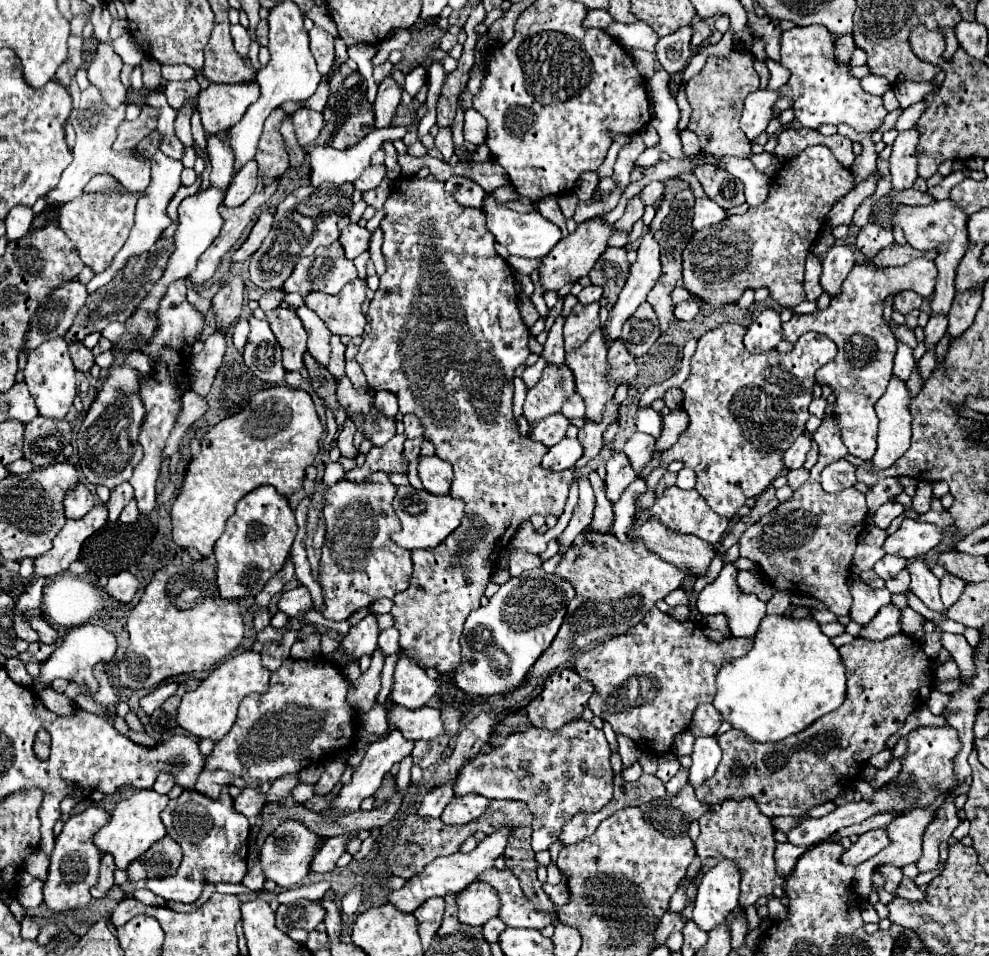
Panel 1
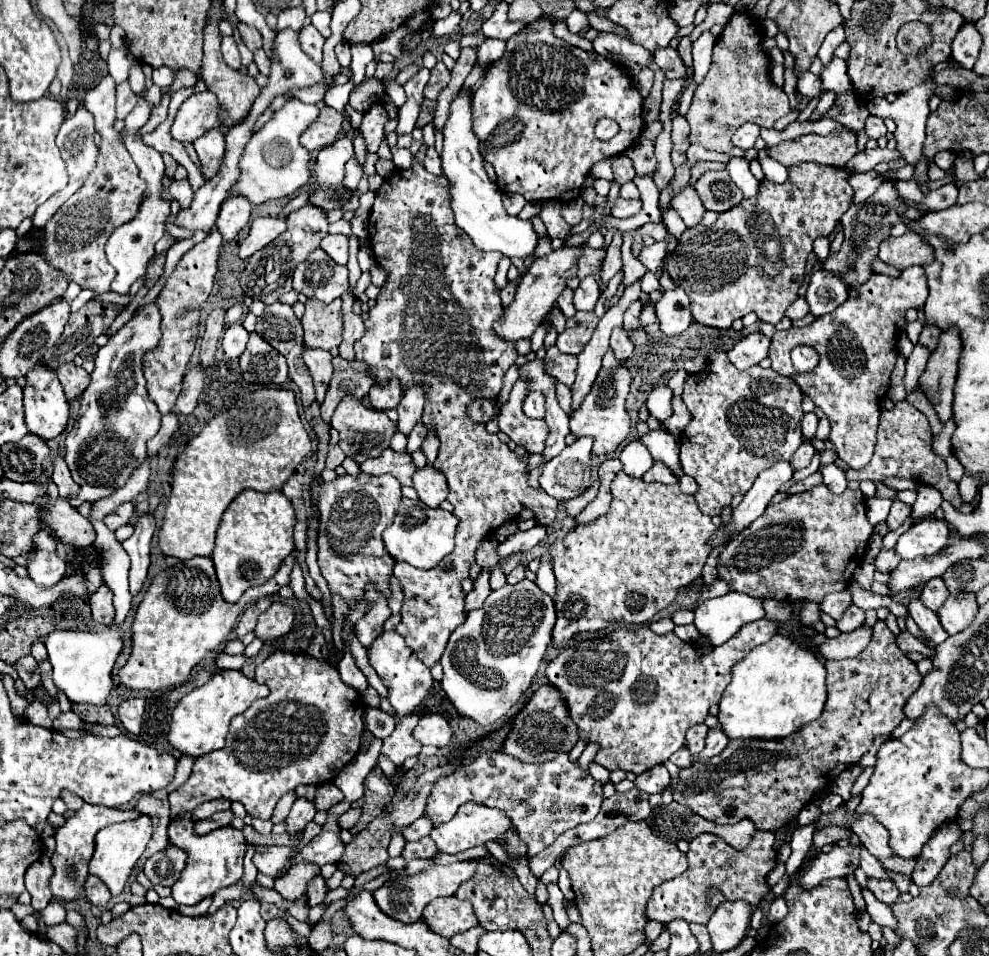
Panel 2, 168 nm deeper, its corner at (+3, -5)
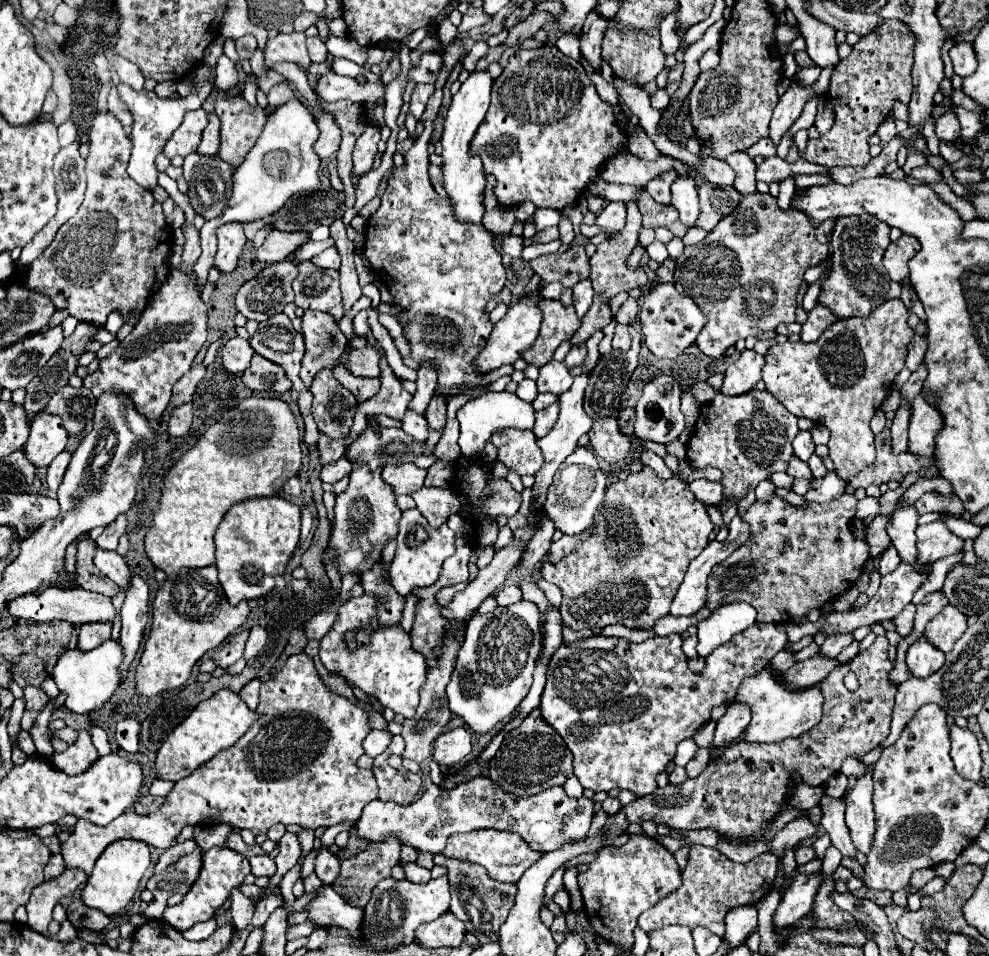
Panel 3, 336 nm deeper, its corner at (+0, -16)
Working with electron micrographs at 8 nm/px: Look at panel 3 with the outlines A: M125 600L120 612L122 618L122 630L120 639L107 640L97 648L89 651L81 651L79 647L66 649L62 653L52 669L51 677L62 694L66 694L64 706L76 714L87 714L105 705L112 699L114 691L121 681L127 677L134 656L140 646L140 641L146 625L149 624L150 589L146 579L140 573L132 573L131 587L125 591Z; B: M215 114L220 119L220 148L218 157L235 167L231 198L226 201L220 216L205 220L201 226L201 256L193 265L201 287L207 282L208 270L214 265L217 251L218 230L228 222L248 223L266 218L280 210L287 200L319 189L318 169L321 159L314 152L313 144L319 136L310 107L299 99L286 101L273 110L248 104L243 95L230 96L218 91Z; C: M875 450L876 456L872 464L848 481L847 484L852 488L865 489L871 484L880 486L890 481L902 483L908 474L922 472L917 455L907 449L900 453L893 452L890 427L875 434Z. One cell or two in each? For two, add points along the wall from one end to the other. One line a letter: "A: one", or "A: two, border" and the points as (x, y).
A: two, border (120, 639), (120, 645), (124, 653), (119, 667), (121, 680)
B: two, border (270, 110), (263, 129), (253, 146), (243, 157), (243, 160), (235, 167)
C: one

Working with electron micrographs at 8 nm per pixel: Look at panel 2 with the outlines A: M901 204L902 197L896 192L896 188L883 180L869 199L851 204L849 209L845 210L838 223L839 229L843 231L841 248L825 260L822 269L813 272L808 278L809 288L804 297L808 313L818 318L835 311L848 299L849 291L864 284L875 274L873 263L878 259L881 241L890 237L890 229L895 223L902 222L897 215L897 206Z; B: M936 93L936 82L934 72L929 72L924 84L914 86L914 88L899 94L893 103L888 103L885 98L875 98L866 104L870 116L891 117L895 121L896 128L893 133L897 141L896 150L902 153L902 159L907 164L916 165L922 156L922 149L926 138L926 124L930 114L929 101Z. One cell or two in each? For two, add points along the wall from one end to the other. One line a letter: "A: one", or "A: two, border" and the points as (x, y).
A: two, border (822, 269), (831, 271), (849, 290)
B: one

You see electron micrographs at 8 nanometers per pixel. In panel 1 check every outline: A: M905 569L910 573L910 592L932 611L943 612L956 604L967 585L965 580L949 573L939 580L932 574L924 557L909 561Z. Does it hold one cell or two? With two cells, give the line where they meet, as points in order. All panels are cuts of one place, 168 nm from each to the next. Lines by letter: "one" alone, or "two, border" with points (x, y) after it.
A: two, border (940, 580), (940, 599), (946, 609)

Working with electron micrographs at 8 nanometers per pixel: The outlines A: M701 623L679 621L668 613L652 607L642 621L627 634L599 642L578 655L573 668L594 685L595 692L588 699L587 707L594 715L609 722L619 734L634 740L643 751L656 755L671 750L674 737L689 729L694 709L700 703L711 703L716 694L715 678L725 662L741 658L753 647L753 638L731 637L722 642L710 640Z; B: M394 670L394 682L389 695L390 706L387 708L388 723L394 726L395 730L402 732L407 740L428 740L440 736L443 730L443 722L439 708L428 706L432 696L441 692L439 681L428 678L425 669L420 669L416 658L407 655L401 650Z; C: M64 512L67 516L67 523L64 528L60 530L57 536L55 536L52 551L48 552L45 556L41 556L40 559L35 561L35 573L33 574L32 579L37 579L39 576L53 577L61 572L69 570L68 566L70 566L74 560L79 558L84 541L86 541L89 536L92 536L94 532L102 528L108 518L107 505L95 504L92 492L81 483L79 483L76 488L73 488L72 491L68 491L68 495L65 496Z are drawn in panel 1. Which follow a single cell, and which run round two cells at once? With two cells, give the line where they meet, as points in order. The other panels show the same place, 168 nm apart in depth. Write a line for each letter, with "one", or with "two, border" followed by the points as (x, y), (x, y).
A: one
B: two, border (390, 704), (393, 702), (400, 703), (410, 709), (428, 706)
C: two, border (95, 504), (82, 517), (67, 519)

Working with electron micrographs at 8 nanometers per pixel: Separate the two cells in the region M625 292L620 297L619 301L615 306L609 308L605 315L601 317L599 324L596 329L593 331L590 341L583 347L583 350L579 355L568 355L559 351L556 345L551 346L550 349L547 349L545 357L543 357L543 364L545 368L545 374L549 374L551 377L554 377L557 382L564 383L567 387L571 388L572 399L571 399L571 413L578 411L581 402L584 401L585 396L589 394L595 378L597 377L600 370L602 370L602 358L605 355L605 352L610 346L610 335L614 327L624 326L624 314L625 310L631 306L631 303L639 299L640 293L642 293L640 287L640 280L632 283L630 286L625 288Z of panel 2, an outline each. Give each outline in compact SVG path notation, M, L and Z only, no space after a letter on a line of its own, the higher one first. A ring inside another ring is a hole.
M640 280L632 283L624 291L616 305L609 308L601 317L587 345L579 355L576 355L578 364L576 379L571 387L571 413L579 410L581 402L589 394L595 378L602 370L602 358L610 346L610 335L614 327L624 326L625 310L639 299L642 293Z
M556 345L551 346L546 350L545 357L543 357L543 364L545 374L554 377L557 382L564 383L571 388L576 379L577 357L575 355L564 354L559 351Z

